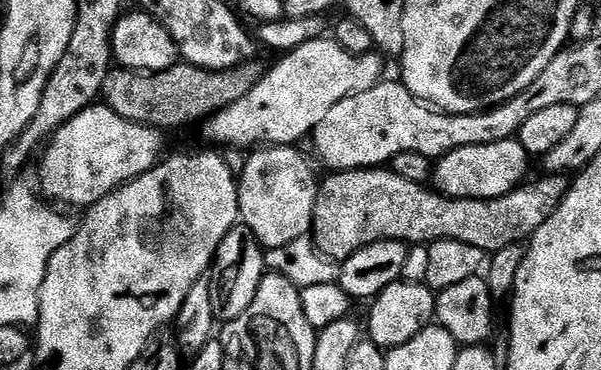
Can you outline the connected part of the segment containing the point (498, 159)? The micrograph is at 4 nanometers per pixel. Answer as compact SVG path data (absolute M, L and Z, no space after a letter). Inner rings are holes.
M517 139L459 147L436 158L432 166L431 185L442 197L499 199L526 180L529 161L531 155Z

